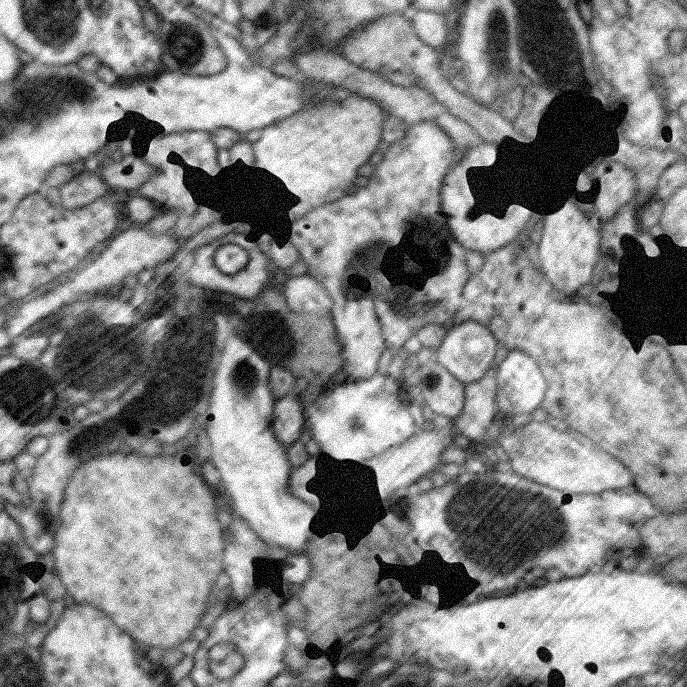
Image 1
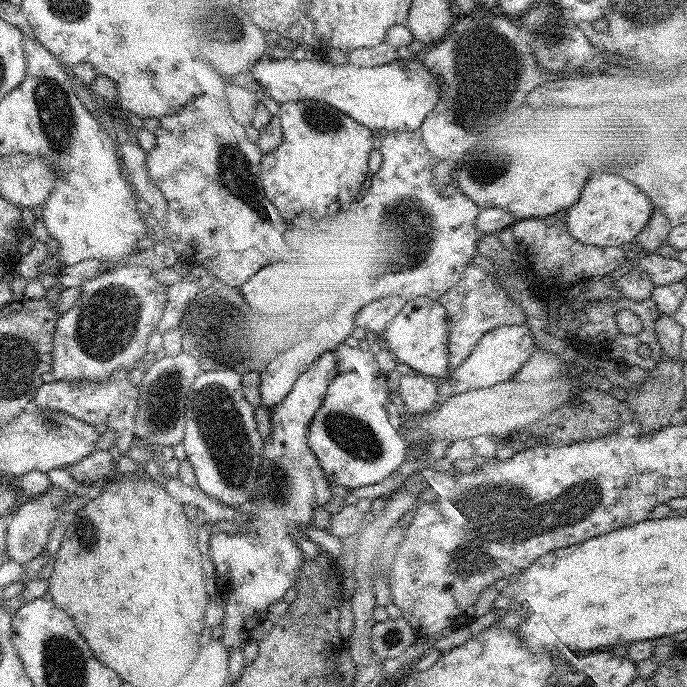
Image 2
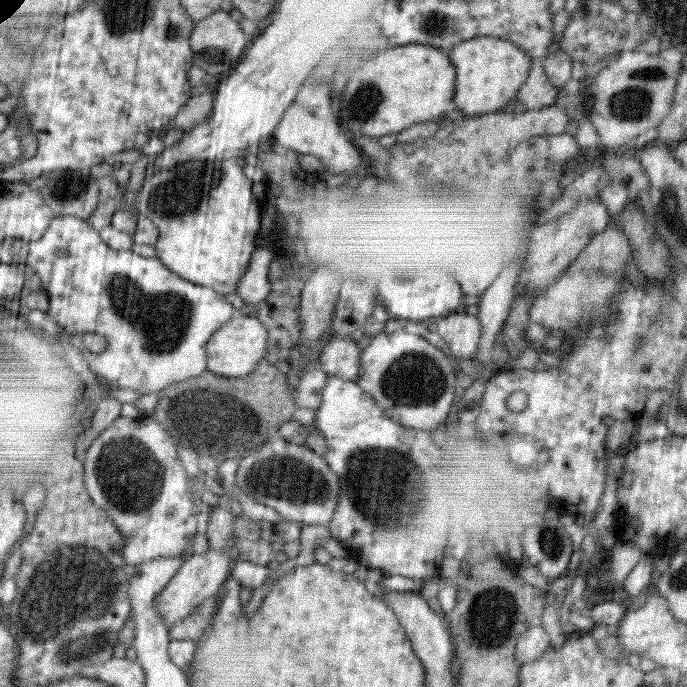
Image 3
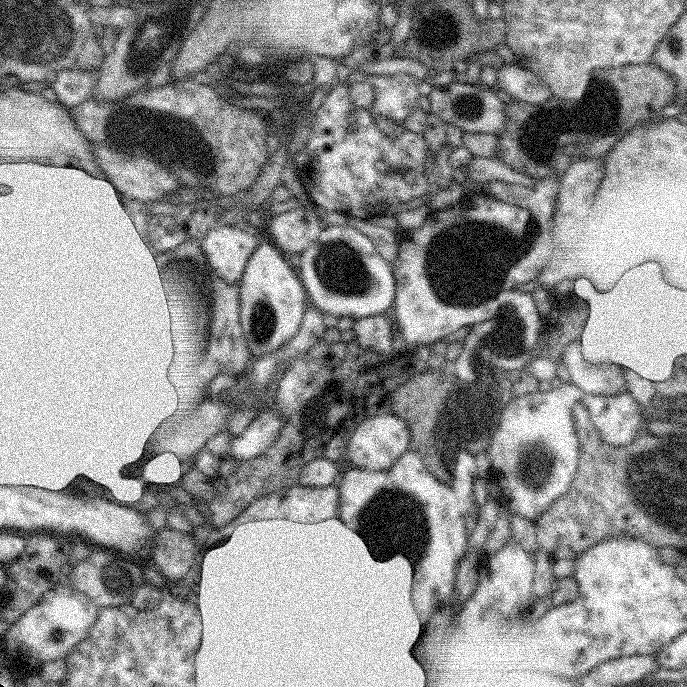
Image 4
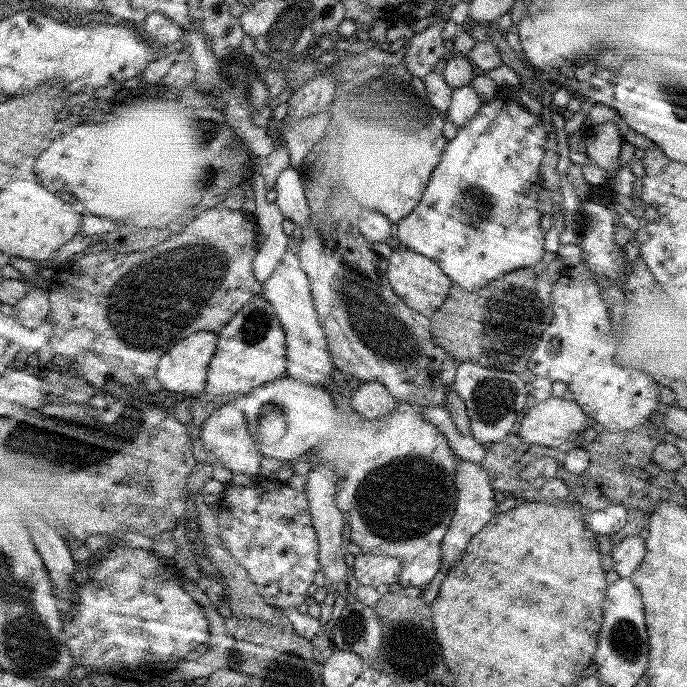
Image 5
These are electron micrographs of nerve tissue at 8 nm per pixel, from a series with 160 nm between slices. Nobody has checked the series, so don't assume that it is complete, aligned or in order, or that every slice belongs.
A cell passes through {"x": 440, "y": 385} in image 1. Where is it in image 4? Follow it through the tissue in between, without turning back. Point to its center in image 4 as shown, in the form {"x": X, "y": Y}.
{"x": 292, "y": 230}

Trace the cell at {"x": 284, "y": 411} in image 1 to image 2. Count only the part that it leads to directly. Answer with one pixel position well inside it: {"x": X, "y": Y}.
{"x": 279, "y": 378}

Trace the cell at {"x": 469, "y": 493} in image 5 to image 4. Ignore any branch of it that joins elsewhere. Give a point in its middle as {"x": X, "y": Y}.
{"x": 578, "y": 185}

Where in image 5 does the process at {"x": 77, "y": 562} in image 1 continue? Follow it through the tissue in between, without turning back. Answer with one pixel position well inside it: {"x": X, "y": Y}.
{"x": 511, "y": 615}

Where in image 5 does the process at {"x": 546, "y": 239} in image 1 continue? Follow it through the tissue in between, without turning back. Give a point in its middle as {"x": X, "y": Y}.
{"x": 21, "y": 221}

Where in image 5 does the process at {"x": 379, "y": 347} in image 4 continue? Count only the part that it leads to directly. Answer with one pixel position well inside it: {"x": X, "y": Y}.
{"x": 371, "y": 400}

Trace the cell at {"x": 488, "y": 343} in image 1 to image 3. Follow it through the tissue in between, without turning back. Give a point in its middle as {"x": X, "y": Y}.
{"x": 410, "y": 288}

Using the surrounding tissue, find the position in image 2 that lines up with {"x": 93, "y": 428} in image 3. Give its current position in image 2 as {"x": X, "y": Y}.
{"x": 112, "y": 275}

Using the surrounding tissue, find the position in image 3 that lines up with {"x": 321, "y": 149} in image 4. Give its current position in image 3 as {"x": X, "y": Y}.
{"x": 543, "y": 401}

